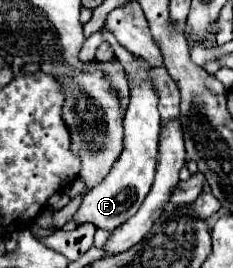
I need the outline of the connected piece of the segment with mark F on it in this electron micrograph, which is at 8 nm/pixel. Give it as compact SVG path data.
M104 30L103 36L104 41L111 46L116 60L120 60L120 64L126 68L126 74L130 80L130 106L124 118L124 142L122 142L124 150L120 158L114 162L108 176L84 196L78 212L74 214L74 222L76 226L90 222L102 230L114 230L138 212L140 204L144 202L146 194L152 188L154 170L156 170L156 154L158 154L160 114L158 114L156 92L148 80L148 72L150 72L148 62L128 52L109 31Z

